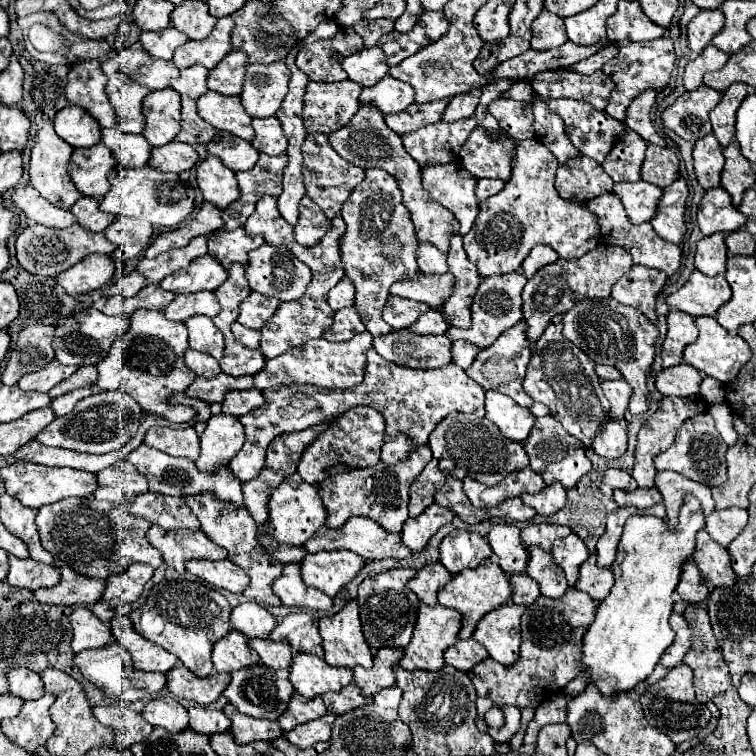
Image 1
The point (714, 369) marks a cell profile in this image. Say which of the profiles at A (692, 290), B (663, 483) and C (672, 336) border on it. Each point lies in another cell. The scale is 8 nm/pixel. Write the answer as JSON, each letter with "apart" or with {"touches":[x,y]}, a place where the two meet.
{"A":{"touches":[704,315]},"B":"apart","C":{"touches":[693,341]}}

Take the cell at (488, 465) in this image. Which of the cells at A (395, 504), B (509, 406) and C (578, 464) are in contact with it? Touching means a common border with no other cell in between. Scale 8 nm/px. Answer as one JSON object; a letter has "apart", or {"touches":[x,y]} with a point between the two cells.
{"A":{"touches":[430,449]},"B":{"touches":[501,431]},"C":{"touches":[526,453]}}

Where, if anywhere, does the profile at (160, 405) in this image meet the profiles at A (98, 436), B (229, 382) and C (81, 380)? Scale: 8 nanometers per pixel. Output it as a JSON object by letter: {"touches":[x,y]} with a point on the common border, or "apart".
{"A":{"touches":[127,394]},"B":{"touches":[191,384]},"C":{"touches":[97,374]}}

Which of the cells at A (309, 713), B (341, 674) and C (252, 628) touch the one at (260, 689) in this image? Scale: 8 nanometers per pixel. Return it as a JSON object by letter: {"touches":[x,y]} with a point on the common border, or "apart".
{"A":{"touches":[286,706]},"B":{"touches":[291,681]},"C":"apart"}

